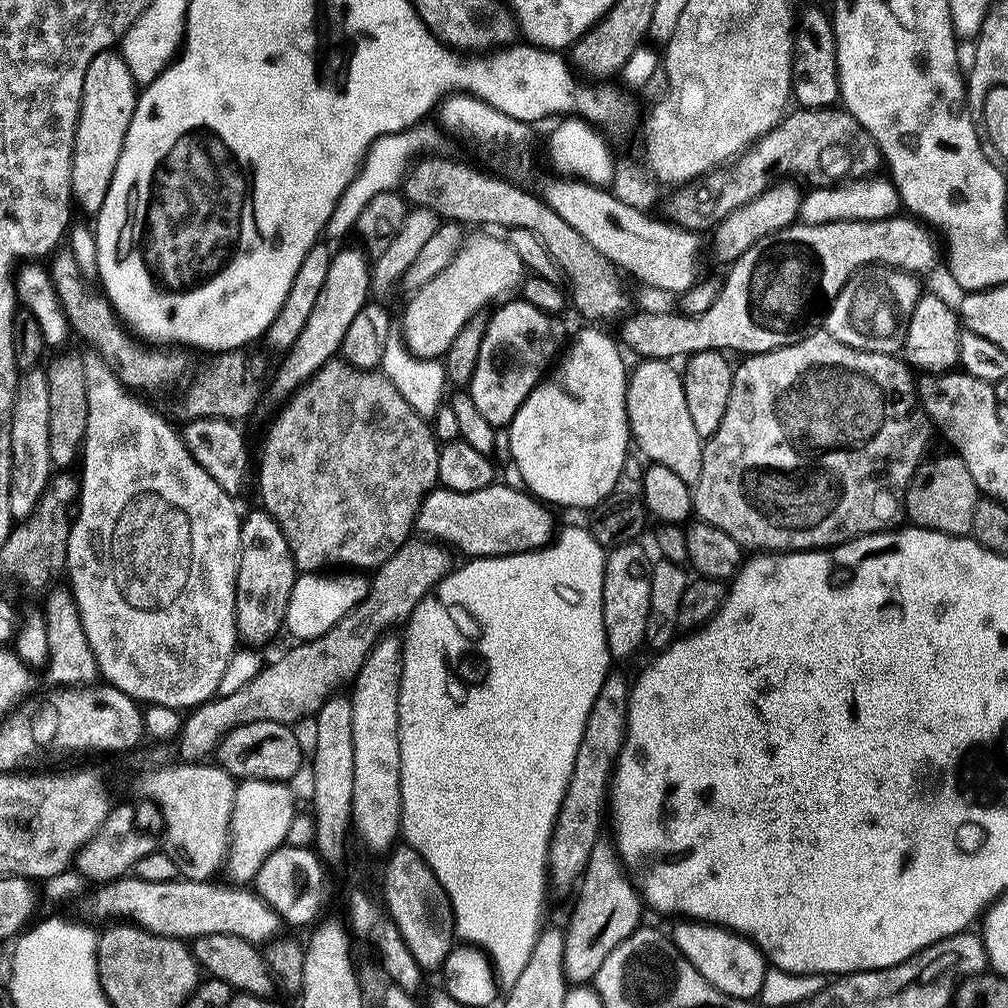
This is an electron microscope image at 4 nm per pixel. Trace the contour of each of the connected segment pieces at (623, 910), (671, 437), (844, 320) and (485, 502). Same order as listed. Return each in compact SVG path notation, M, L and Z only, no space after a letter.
M601 842L594 846L588 868L579 884L580 897L576 900L576 909L568 924L568 937L564 940L562 971L569 985L588 986L595 981L606 958L642 927L640 919L646 908L611 843Z
M641 359L628 377L628 421L635 447L649 465L657 464L676 474L676 389L682 385L677 365L666 360Z
M869 266L847 284L842 294L832 303L831 309L826 317L826 330L838 342L850 346L854 350L863 352L877 352L887 356L897 355L904 347L904 333L908 319L914 314L922 295L920 289L921 281L909 274L899 272L896 268L883 266Z
M495 482L477 493L454 493L437 486L430 497L434 538L457 553L466 552L468 557L478 560L521 556L549 547L558 536L557 513L535 496L517 488Z

